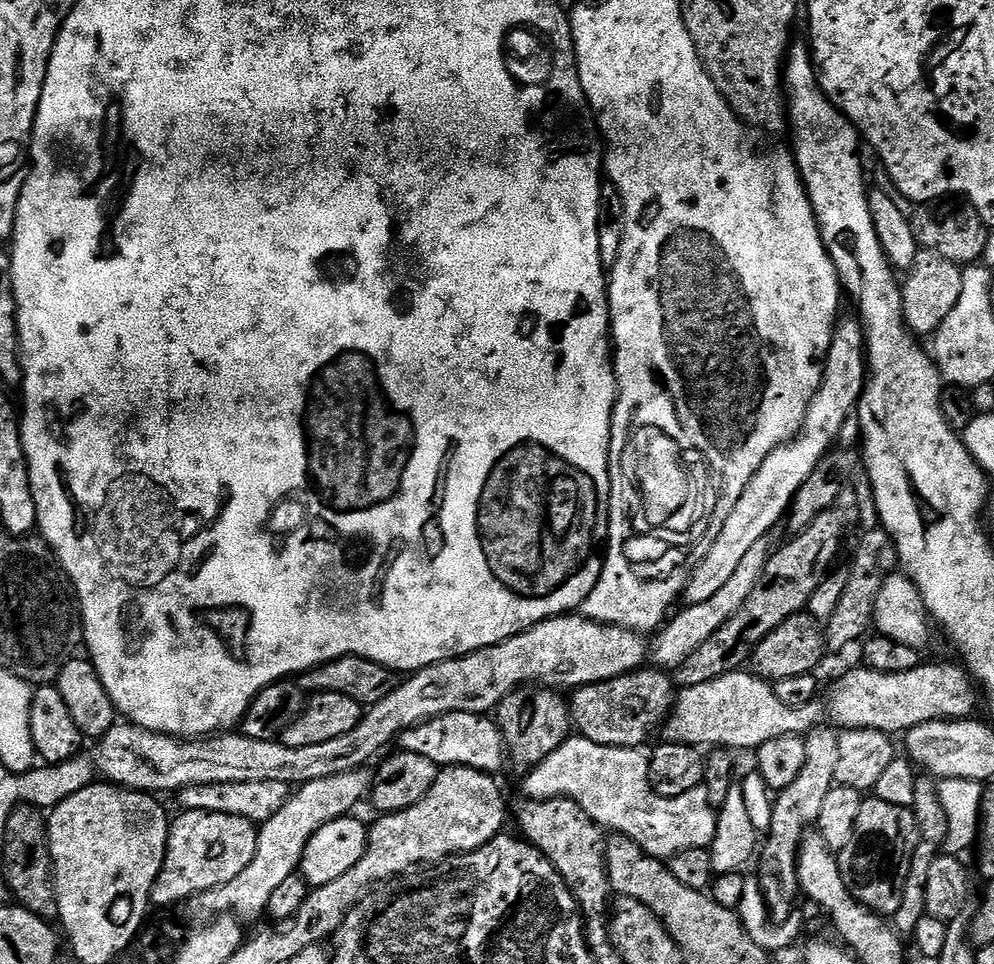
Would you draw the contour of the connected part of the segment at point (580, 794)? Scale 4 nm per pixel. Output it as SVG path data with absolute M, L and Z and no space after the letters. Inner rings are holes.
M573 734L569 736L566 742L562 742L562 746L558 746L558 750L554 750L554 754L550 754L541 764L537 764L535 768L527 773L528 776L524 780L524 792L528 795L529 801L534 800L572 800L578 806L582 806L582 810L586 810L586 814L595 824L600 825L601 829L609 830L613 833L630 838L637 846L639 846L647 856L654 856L657 860L667 861L678 852L685 852L691 848L708 848L711 845L714 834L716 833L717 813L712 807L712 803L708 800L707 788L701 786L694 790L686 790L686 794L678 794L677 796L657 796L648 786L648 756L643 753L640 748L619 748L618 746L602 746L598 742L590 742L586 737Z

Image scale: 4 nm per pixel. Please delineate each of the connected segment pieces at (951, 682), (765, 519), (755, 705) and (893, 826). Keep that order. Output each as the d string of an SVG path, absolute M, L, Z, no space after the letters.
M921 662L914 670L886 674L863 666L852 668L832 688L828 716L837 729L869 728L907 734L914 726L935 720L966 720L976 708L978 688L967 668L956 664Z
M841 319L832 334L828 357L824 359L824 377L820 382L820 388L808 403L802 431L787 444L779 444L768 455L766 462L762 462L754 478L750 478L746 490L742 490L742 494L732 500L733 504L730 504L723 517L714 546L710 546L706 558L698 562L688 580L688 587L682 593L688 604L701 604L714 598L714 594L718 594L718 590L726 586L734 570L738 570L742 558L746 558L746 553L754 547L754 542L765 539L769 535L767 532L780 519L780 523L785 519L802 482L810 478L818 462L828 455L833 447L832 439L843 430L844 423L853 415L856 405L860 403L865 383L866 349L863 327L859 319Z
M737 670L734 672L727 672L724 676L714 678L710 682L702 682L702 686L690 686L689 688L679 689L675 693L674 703L671 712L668 713L667 720L662 725L662 733L664 732L663 739L665 741L674 744L690 744L693 746L701 746L700 744L712 744L708 746L715 746L720 750L737 750L736 748L749 748L749 750L755 750L762 746L762 742L770 742L770 738L782 738L783 736L799 736L801 734L807 734L817 727L818 720L816 720L816 707L815 703L807 704L801 708L795 708L794 706L786 706L786 702L782 702L778 699L778 694L774 694L772 684L769 681L760 679L759 676L753 674L748 670Z
M875 798L865 799L862 810L858 810L858 822L854 822L854 835L838 854L842 878L850 894L859 904L872 912L879 912L885 918L891 918L895 914L898 906L902 906L902 894L910 870L910 858L917 839L916 819L911 808L890 806L890 802L882 802Z

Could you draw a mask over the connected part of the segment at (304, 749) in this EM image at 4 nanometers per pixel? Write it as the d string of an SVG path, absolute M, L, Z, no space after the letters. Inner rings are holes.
M565 614L563 616L552 616L549 620L543 620L541 624L535 624L532 628L525 628L524 631L519 632L516 636L511 636L508 640L503 640L500 644L495 644L489 648L483 648L477 652L471 652L465 656L456 656L452 660L443 660L434 666L426 666L420 668L417 672L411 673L407 678L401 679L397 683L396 688L390 694L386 694L386 698L382 698L382 702L371 705L365 711L364 717L358 722L358 726L354 726L354 730L348 731L347 734L341 734L339 738L330 738L330 742L318 742L315 746L286 746L279 739L274 740L255 740L254 738L246 738L243 734L216 734L211 738L177 738L174 736L163 736L161 732L151 732L145 728L140 728L138 725L131 722L117 722L113 724L111 730L100 737L94 749L94 768L97 773L100 772L105 781L110 784L115 784L117 788L131 788L133 792L146 792L149 794L161 794L160 792L176 792L179 788L192 788L195 784L213 784L219 786L222 783L250 783L250 782L265 782L275 781L284 782L291 786L299 786L302 784L309 784L310 782L318 782L318 778L330 778L337 776L343 772L355 772L363 769L367 760L372 760L376 755L379 757L385 751L384 747L388 743L395 741L401 732L417 728L422 722L433 720L436 716L442 714L450 714L451 712L474 712L477 714L488 714L496 709L502 702L502 698L506 698L509 694L516 691L521 686L547 686L557 690L575 690L581 688L583 684L597 684L603 680L613 680L619 676L624 676L627 672L637 671L649 659L650 644L641 633L631 632L628 628L615 628L612 624L598 624L595 620L589 620L580 614Z

